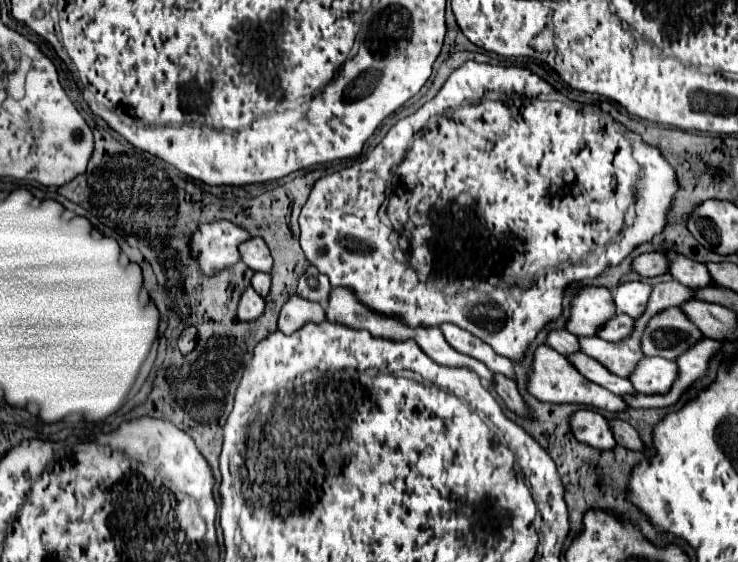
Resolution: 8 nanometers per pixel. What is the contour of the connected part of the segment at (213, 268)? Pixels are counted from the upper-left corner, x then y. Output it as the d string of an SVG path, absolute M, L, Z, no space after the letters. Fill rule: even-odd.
M230 220L200 224L194 234L194 258L200 266L200 272L214 276L216 272L222 272L240 262L238 246L248 238L248 230Z

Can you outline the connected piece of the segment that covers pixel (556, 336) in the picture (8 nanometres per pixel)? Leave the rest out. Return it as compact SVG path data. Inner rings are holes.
M554 330L548 334L548 344L558 350L560 354L568 356L568 354L576 354L580 352L580 342L578 342L578 336L570 334L568 330Z

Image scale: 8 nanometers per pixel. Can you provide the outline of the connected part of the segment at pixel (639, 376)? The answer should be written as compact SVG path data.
M644 358L630 374L630 382L640 394L668 392L676 382L676 362L664 358Z

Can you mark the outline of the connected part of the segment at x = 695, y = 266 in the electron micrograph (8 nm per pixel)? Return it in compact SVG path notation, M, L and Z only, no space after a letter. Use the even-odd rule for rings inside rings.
M670 252L670 274L674 280L690 286L690 288L706 288L706 286L714 286L716 282L712 280L706 264L694 262L682 254L674 254Z

